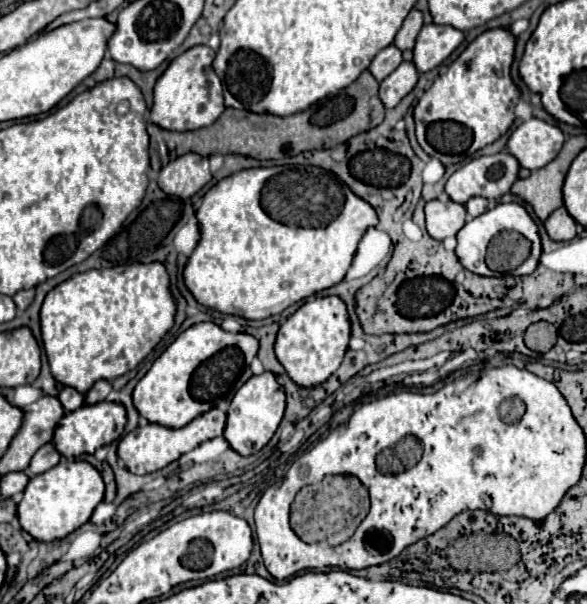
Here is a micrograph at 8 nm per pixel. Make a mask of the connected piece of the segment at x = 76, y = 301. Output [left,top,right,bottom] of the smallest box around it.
[40,262,176,392]

